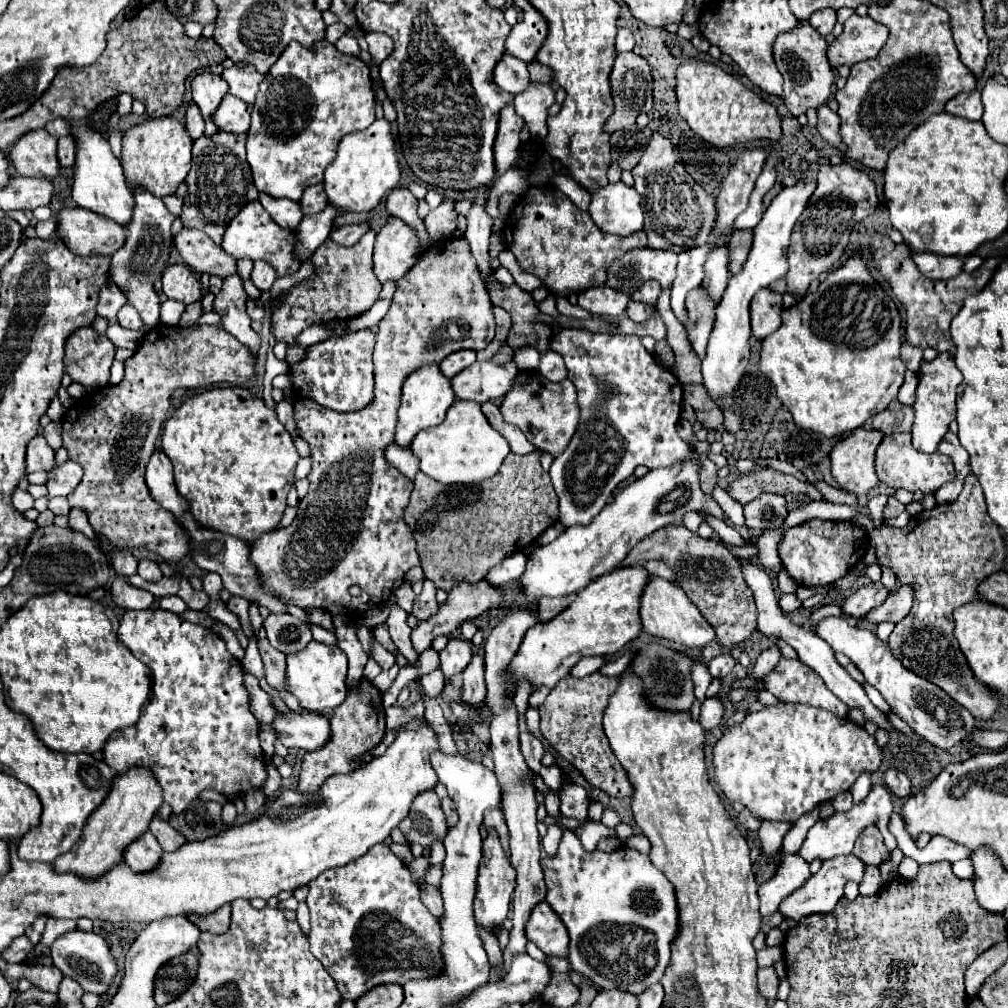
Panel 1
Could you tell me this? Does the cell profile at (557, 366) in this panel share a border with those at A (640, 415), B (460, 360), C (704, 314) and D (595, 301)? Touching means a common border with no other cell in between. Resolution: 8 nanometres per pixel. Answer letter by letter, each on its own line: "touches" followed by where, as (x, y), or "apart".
A: touches (562, 359)
B: apart
C: apart
D: apart

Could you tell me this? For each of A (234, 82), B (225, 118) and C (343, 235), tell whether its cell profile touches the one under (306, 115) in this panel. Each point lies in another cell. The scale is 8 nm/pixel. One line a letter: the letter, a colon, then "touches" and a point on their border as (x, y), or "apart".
A: touches (258, 89)
B: touches (250, 118)
C: apart

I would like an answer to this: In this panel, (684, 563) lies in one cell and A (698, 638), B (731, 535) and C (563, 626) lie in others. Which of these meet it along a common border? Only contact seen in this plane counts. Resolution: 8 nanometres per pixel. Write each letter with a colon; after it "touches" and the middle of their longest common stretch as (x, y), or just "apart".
A: touches (696, 607)
B: touches (722, 541)
C: touches (631, 565)

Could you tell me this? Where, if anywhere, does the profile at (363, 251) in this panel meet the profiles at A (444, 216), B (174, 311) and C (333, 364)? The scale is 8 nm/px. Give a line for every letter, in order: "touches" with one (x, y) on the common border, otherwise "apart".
A: apart
B: apart
C: touches (301, 359)

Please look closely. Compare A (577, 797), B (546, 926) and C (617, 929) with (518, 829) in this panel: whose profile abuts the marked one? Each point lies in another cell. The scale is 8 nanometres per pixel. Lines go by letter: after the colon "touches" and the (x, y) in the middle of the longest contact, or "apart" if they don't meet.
A: apart
B: touches (528, 918)
C: touches (543, 877)

